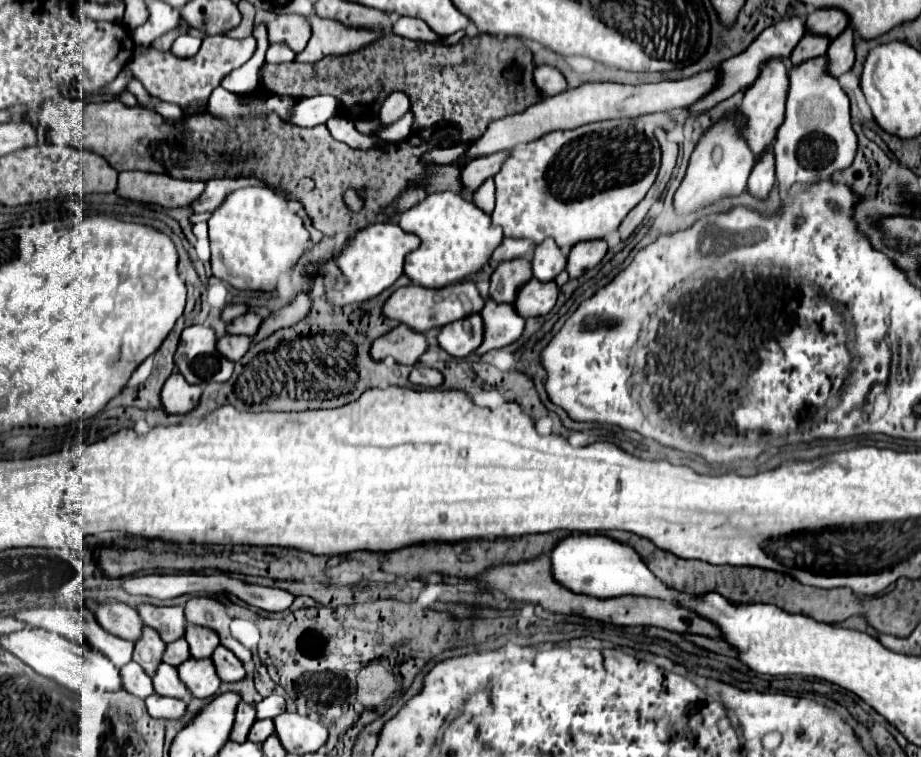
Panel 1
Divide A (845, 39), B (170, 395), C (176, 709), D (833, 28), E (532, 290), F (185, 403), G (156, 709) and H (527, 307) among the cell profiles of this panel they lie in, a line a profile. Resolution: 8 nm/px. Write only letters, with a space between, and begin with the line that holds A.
A
B F
C G
D
E H

